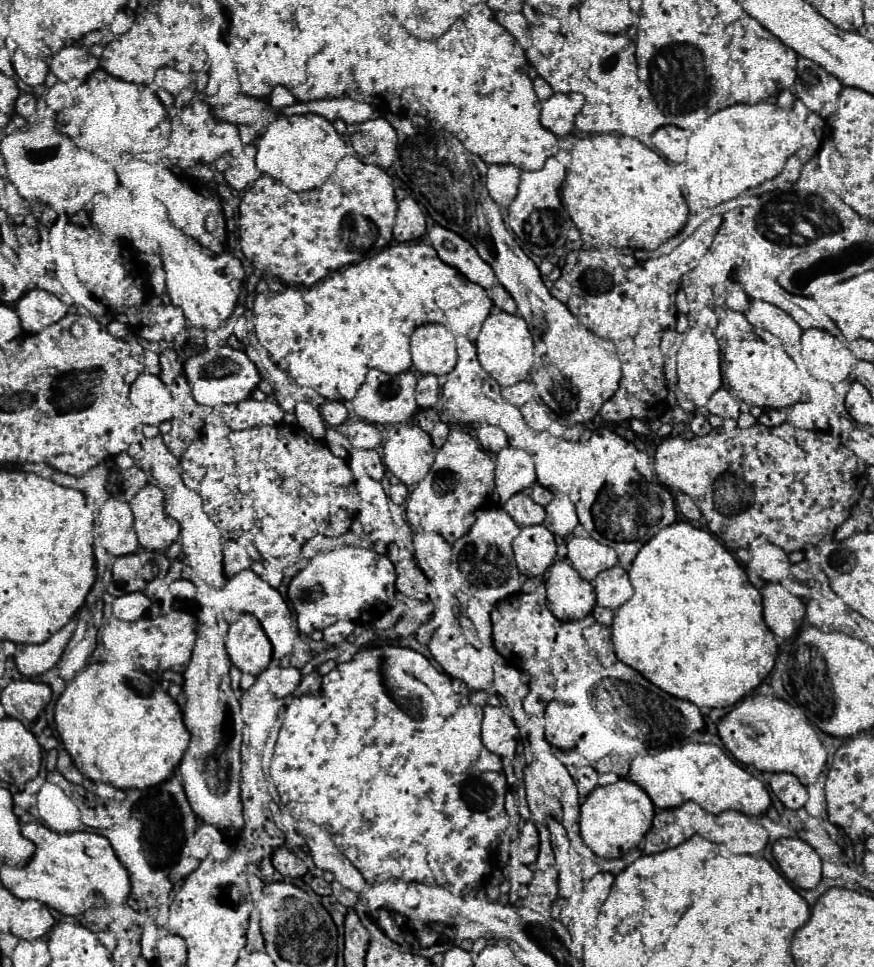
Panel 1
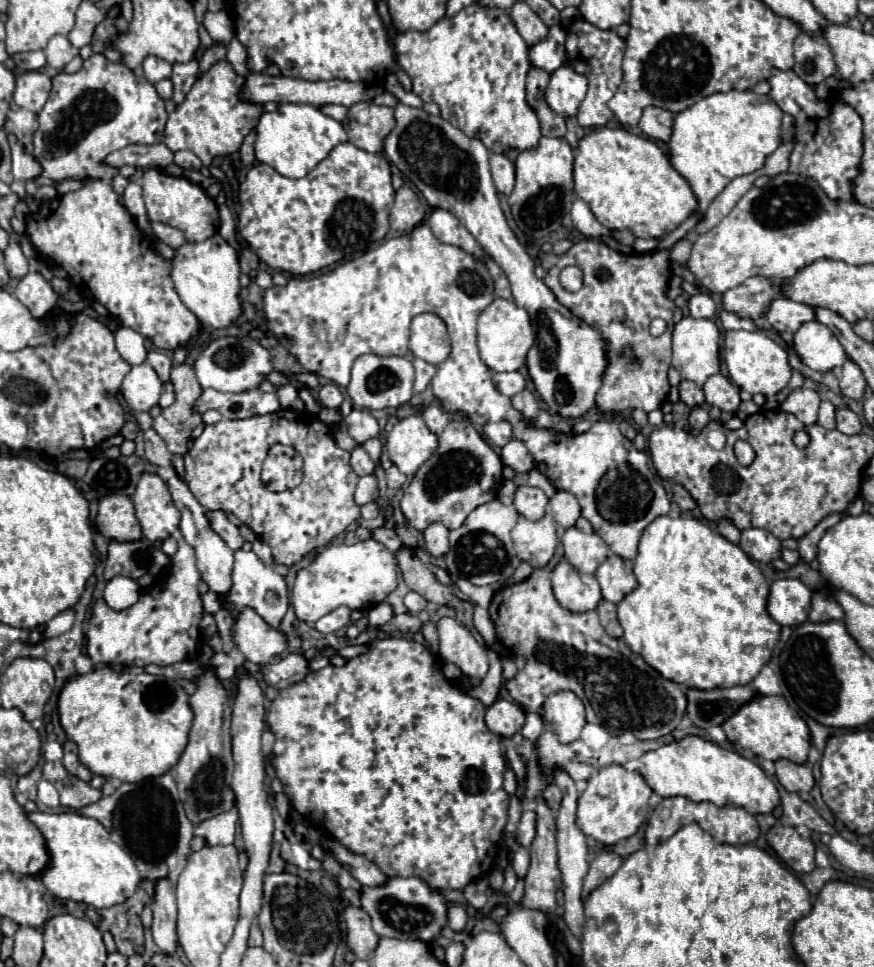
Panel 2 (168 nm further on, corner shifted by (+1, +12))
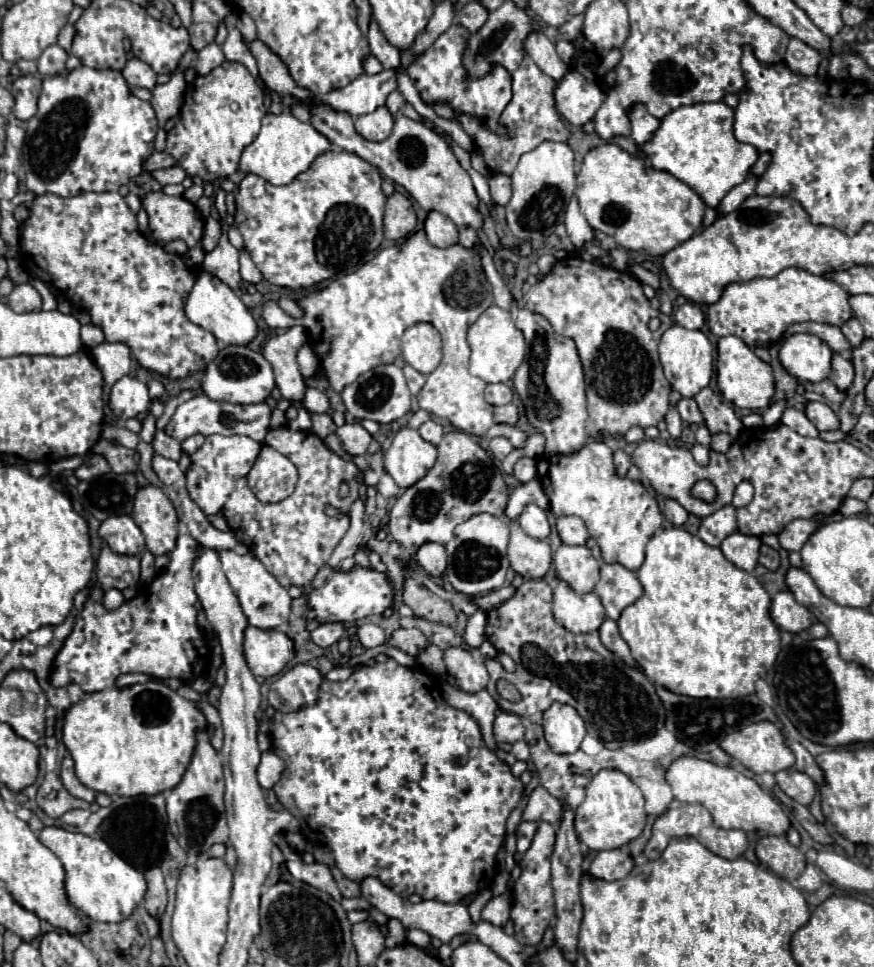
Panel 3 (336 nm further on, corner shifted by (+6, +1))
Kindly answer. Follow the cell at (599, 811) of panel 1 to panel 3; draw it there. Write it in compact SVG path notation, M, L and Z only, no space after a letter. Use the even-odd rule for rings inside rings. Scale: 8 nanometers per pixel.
M600 770L586 786L586 800L576 808L574 818L576 834L582 844L596 852L622 848L642 834L642 828L646 824L646 812L642 808L644 808L642 792L626 774L616 770Z

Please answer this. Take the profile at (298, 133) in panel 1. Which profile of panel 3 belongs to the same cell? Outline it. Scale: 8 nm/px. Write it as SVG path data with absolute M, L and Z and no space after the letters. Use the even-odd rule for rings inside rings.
M282 112L282 114L266 114L262 118L262 130L256 136L256 140L244 148L242 158L240 158L240 170L262 176L270 184L276 186L286 186L290 184L298 174L306 172L312 162L330 150L330 140L320 134L312 124L300 122L292 112Z

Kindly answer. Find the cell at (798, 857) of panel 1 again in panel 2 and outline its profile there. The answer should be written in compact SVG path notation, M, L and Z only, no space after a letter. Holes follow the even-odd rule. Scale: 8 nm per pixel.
M773 825L767 833L767 843L779 859L797 873L811 873L815 869L815 845L803 839L793 827Z

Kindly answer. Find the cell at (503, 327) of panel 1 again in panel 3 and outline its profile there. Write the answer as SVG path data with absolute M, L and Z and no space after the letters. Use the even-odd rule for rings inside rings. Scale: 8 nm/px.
M490 306L468 330L468 344L472 350L470 356L470 374L482 378L484 382L508 382L516 368L522 364L526 354L526 344L522 330L514 324L508 310L502 310L498 306Z

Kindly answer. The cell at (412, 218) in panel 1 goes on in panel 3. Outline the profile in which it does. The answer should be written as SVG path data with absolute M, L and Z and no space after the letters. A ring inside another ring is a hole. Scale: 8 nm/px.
M394 192L386 202L384 212L384 236L386 240L402 240L408 234L412 234L416 228L416 214L412 208L412 202L400 194Z

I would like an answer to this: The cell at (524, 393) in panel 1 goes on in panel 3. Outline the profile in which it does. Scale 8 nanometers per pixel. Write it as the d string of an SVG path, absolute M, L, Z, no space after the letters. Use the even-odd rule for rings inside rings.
M488 384L486 386L486 402L490 402L492 406L510 404L512 398L514 398L514 392L508 384Z

